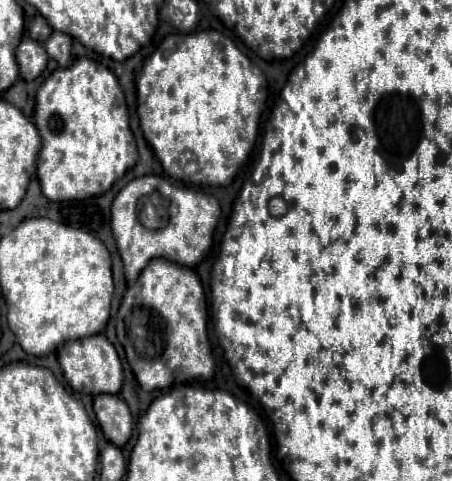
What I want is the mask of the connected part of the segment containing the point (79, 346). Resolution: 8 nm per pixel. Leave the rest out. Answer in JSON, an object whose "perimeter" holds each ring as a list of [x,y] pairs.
{"perimeter":[[[91,335],[87,339],[69,341],[59,349],[59,365],[63,369],[65,381],[79,393],[99,395],[99,393],[119,393],[123,385],[123,369],[115,347],[105,335]]]}

